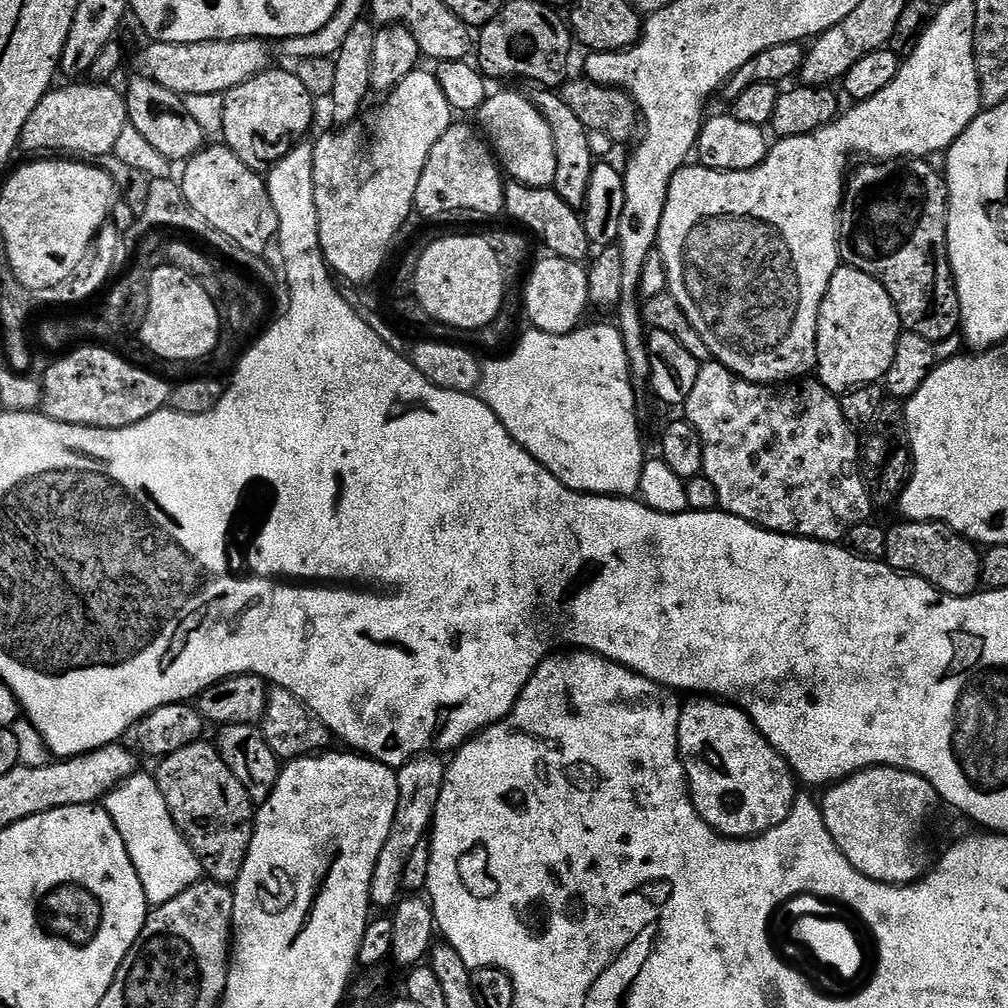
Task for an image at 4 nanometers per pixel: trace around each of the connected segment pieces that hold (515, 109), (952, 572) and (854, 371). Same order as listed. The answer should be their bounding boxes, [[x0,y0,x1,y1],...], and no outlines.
[[476,92,554,187],[884,520,982,596],[815,268,901,394]]

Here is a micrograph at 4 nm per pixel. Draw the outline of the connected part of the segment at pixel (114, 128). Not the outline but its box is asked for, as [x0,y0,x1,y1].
[20,82,118,158]

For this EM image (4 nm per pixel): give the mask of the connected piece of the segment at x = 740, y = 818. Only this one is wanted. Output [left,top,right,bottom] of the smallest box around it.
[678,694,798,836]

